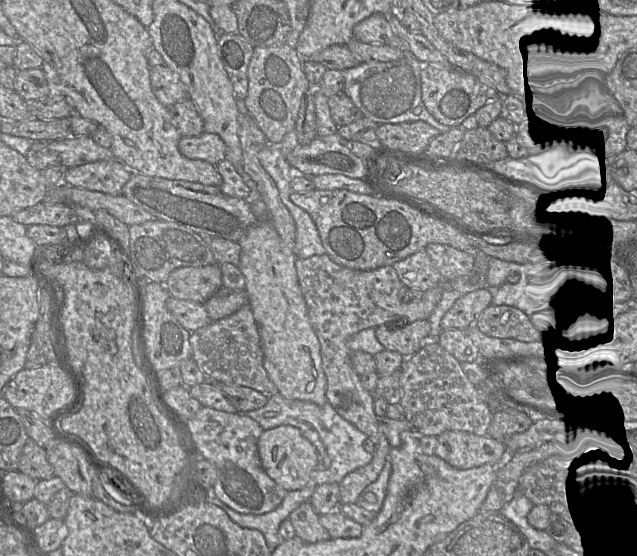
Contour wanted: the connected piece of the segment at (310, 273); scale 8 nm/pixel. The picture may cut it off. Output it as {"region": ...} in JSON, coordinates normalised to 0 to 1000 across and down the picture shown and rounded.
{"region":[[[510,455],[480,466],[466,464],[463,480],[480,543],[485,579],[502,617],[505,662],[513,683],[512,716],[534,748],[573,779],[578,788],[592,791],[592,806],[582,831],[546,851],[532,869],[534,906],[557,905],[567,885],[593,860],[609,826],[614,802],[597,772],[595,750],[587,741],[589,716],[570,696],[551,655],[553,631],[545,613],[570,592],[590,590],[603,583],[612,594],[630,592],[644,579],[672,576],[694,534],[695,516],[688,513],[667,523],[659,540],[633,545],[625,538],[625,523],[633,509],[614,477],[575,487],[556,486],[526,473]]]}

